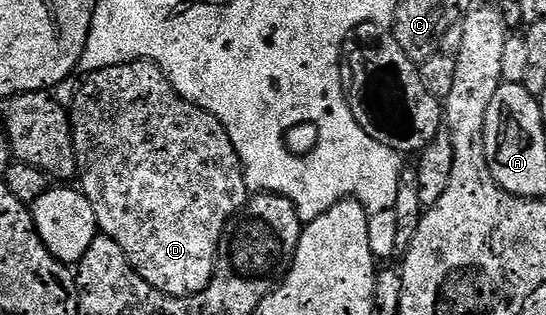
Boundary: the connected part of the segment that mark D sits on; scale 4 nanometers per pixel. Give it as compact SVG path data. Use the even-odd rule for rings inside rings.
M133 60L130 64L118 64L109 66L100 72L92 72L86 77L87 80L79 88L79 93L74 93L75 109L70 109L71 137L75 143L75 160L79 164L77 173L78 183L85 198L93 206L93 214L99 223L99 232L108 236L129 258L129 262L135 268L149 286L153 286L158 292L166 296L195 296L201 290L209 286L209 282L215 276L217 257L219 255L219 239L223 237L223 231L231 222L231 217L240 212L249 199L249 189L243 177L243 164L239 160L237 150L221 122L213 114L205 109L191 104L177 90L173 90L171 83L165 78L165 74L156 64L150 60Z

